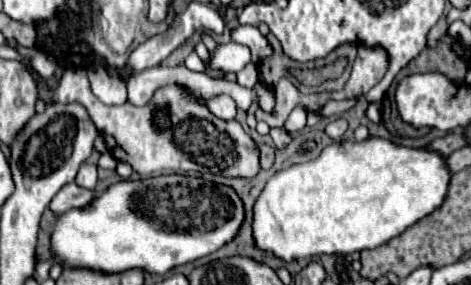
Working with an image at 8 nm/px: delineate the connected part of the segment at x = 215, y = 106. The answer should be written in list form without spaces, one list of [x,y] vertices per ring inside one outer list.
[[[183,87],[183,91],[185,91],[187,95],[191,95],[193,99],[201,101],[215,117],[219,117],[219,119],[223,119],[223,121],[229,121],[229,119],[235,117],[237,107],[235,107],[235,103],[233,103],[233,99],[231,99],[229,95],[215,95],[215,97],[211,97],[211,99],[203,99],[203,97],[199,97],[195,91],[191,91],[189,87]]]

